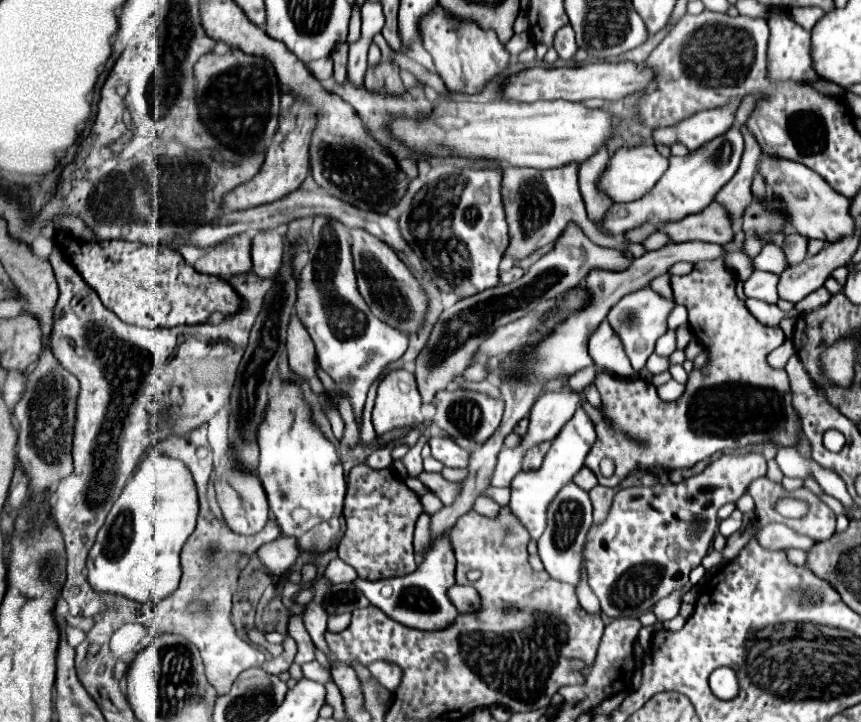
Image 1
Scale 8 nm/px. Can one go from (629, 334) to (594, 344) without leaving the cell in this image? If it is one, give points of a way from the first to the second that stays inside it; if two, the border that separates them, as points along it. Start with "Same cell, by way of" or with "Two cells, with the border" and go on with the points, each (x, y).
Two cells, with the border (607, 319), (614, 332), (620, 337), (624, 350), (628, 355), (629, 363), (637, 374)

